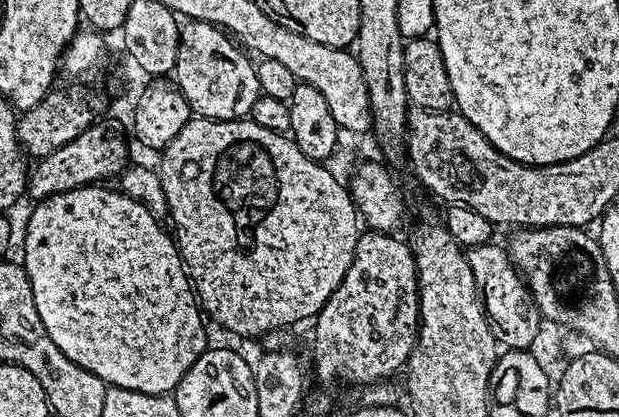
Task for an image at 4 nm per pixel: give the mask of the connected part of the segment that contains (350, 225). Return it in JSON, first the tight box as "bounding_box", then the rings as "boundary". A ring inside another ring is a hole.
{"bounding_box":[156,117,360,337],"boundary":[[[192,117],[186,122],[184,129],[180,129],[180,133],[176,133],[176,137],[172,137],[170,144],[162,148],[160,158],[162,158],[162,164],[157,164],[156,170],[164,187],[164,197],[166,198],[165,208],[168,212],[169,222],[174,222],[175,228],[173,227],[173,230],[176,232],[178,254],[182,257],[182,266],[185,267],[186,273],[190,277],[190,282],[196,292],[196,299],[200,304],[201,310],[209,318],[211,315],[224,330],[231,331],[234,335],[259,335],[259,337],[265,337],[282,329],[278,327],[290,327],[293,323],[300,322],[301,319],[307,319],[307,321],[313,320],[328,301],[328,297],[332,297],[332,293],[338,288],[340,281],[344,281],[344,273],[348,273],[348,265],[352,265],[356,241],[360,234],[360,216],[355,208],[353,199],[350,198],[349,190],[344,186],[343,180],[341,183],[326,168],[326,165],[323,165],[321,162],[304,157],[304,153],[300,153],[300,149],[294,144],[293,139],[287,137],[285,134],[277,135],[276,133],[272,133],[272,129],[263,129],[262,126],[253,123],[249,117],[240,119],[203,119],[201,117]],[[248,135],[266,135],[266,147],[270,149],[270,153],[276,159],[276,169],[278,169],[278,179],[280,179],[280,197],[278,197],[278,205],[274,207],[272,217],[268,217],[262,223],[262,227],[258,229],[256,247],[234,247],[234,235],[232,235],[232,229],[228,229],[230,227],[228,215],[226,213],[222,215],[222,207],[220,205],[210,205],[210,195],[206,195],[206,193],[194,195],[194,193],[196,193],[196,189],[202,189],[202,187],[196,187],[196,183],[200,183],[200,185],[206,183],[208,173],[206,171],[200,171],[200,169],[208,169],[214,163],[216,155],[220,153],[220,139],[242,139],[242,137],[248,137]]]}

